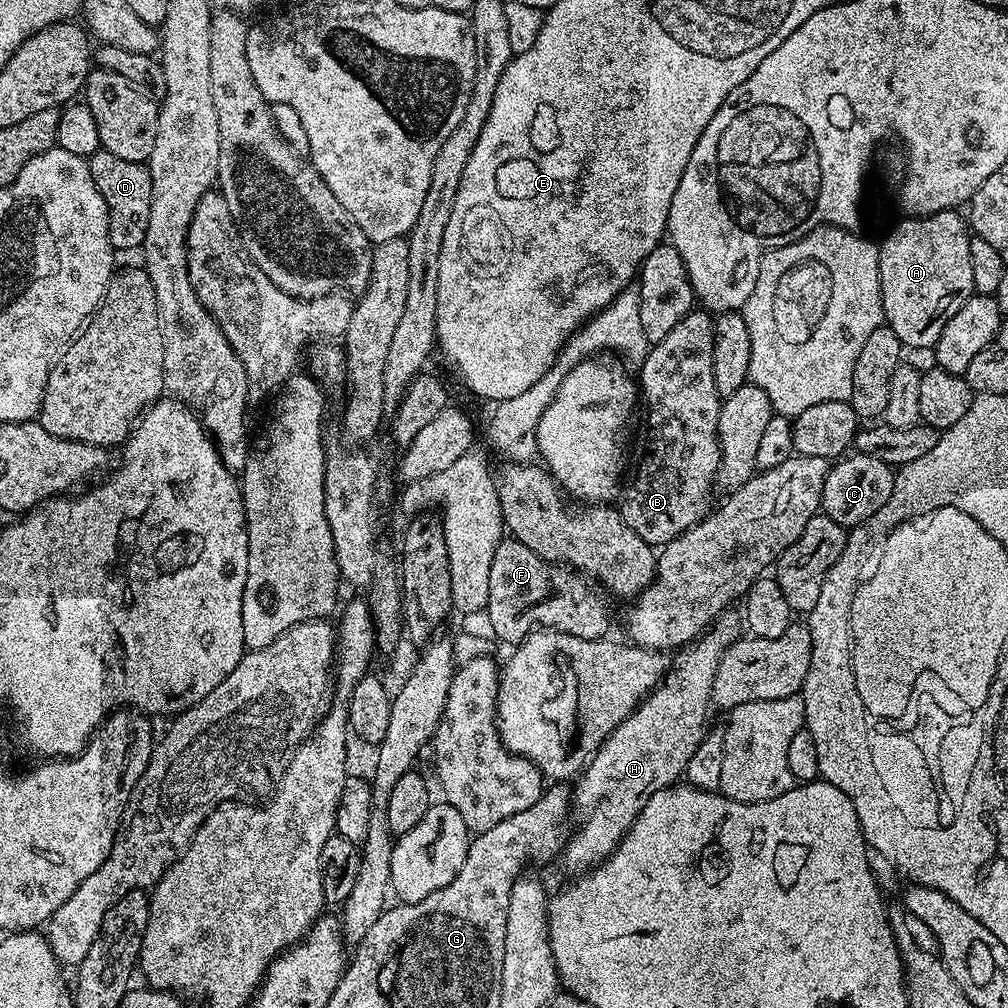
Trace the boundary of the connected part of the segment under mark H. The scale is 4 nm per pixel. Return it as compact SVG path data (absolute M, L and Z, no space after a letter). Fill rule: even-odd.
M725 610L712 621L710 627L693 643L685 647L675 657L671 668L664 674L663 680L636 705L632 713L614 729L604 743L596 749L591 760L584 765L574 784L570 796L570 804L574 816L580 819L580 825L575 825L574 831L568 837L562 853L562 861L572 874L583 874L589 868L597 865L611 852L616 850L620 839L628 832L628 827L642 810L642 806L655 792L669 788L685 775L687 763L693 757L700 743L710 729L708 723L708 708L713 707L712 683L718 670L718 662L722 654L735 640L741 639L742 620L735 611Z

